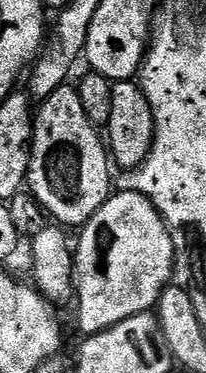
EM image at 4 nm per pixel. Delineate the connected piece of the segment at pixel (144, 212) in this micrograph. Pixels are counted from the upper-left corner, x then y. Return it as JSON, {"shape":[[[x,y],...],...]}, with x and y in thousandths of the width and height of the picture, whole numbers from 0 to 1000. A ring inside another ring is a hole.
{"shape":[[[607,504],[539,517],[529,536],[393,609],[379,638],[379,670],[354,673],[359,786],[379,820],[379,874],[403,898],[481,895],[490,885],[660,847],[743,834],[767,815],[767,796],[830,764],[845,735],[845,638],[830,609],[811,606],[791,574],[689,520]]]}

